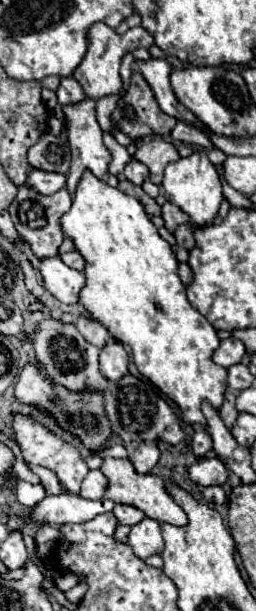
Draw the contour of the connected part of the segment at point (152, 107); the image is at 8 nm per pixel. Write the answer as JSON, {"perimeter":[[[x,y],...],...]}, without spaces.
{"perimeter":[[[135,70],[131,76],[131,88],[117,102],[111,122],[133,140],[141,140],[145,136],[169,134],[177,120],[161,112],[147,80]]]}

